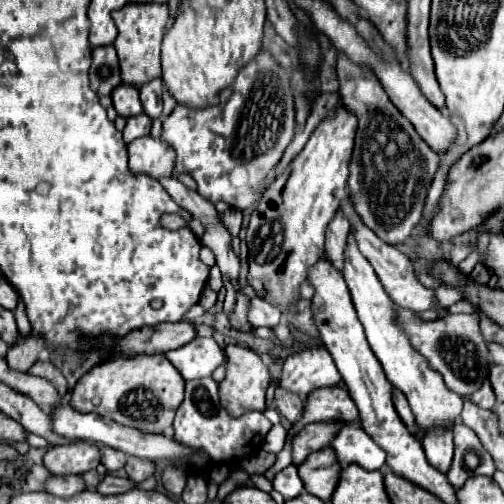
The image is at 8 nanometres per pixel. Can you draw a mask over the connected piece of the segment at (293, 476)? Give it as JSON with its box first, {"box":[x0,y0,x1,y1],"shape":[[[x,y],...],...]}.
{"box":[272,464,304,500],"shape":[[[290,464],[290,466],[286,466],[284,470],[276,472],[276,476],[272,478],[272,486],[274,486],[274,490],[278,490],[286,500],[296,498],[298,494],[304,492],[304,484],[302,484],[302,480],[300,480],[298,470],[296,470],[294,464]]]}

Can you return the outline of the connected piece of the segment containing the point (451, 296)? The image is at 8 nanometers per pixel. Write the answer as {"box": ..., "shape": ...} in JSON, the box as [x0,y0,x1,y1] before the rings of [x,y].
{"box":[436,286,462,308],"shape":[[[440,286],[440,288],[436,288],[436,300],[438,302],[442,302],[442,306],[444,308],[448,308],[448,306],[452,306],[454,302],[458,302],[462,298],[462,294],[460,294],[460,290],[456,290],[456,288],[446,288],[446,286]]]}

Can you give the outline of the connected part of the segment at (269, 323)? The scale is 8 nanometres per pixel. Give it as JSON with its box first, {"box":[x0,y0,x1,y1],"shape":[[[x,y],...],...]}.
{"box":[248,298,280,328],"shape":[[[252,298],[248,320],[250,320],[254,326],[276,328],[278,322],[280,322],[280,310],[278,310],[276,306],[264,302],[262,298]]]}

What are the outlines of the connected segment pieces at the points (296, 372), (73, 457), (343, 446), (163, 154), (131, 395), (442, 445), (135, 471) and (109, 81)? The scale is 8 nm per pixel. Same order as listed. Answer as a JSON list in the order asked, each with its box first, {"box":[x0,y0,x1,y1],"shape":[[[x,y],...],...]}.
[{"box":[280,346,342,398],"shape":[[[312,346],[286,358],[280,384],[300,398],[306,398],[312,390],[322,386],[336,386],[340,380],[342,376],[328,350],[324,346]]]},{"box":[44,442,100,476],"shape":[[[72,442],[54,446],[44,454],[44,466],[52,476],[84,474],[100,464],[100,450],[90,442]]]},{"box":[330,426,386,470],"shape":[[[344,426],[342,432],[330,442],[340,466],[358,464],[364,470],[380,470],[386,462],[386,452],[364,432],[362,426]]]},{"box":[128,136,174,178],"shape":[[[152,136],[138,138],[128,144],[128,168],[134,174],[148,174],[150,178],[164,178],[174,174],[174,150],[168,148],[162,140]]]},{"box":[72,356,184,434],"shape":[[[114,356],[86,372],[72,390],[72,408],[80,412],[96,412],[122,426],[132,426],[142,432],[162,434],[172,426],[174,414],[184,398],[184,378],[162,356]]]},{"box":[422,428,454,474],"shape":[[[432,428],[426,434],[426,438],[422,440],[422,446],[424,446],[428,462],[432,462],[432,466],[436,466],[436,470],[446,474],[450,470],[452,452],[454,452],[452,432],[444,430],[444,428]]]},{"box":[124,456,156,482],"shape":[[[128,456],[126,458],[126,466],[124,466],[126,474],[130,480],[134,482],[142,482],[146,480],[148,476],[154,474],[156,470],[156,464],[152,460],[144,460],[144,458],[136,458],[136,456]]]},{"box":[90,46,120,96],"shape":[[[100,46],[92,50],[90,84],[98,96],[108,96],[120,84],[120,68],[114,46]]]}]

